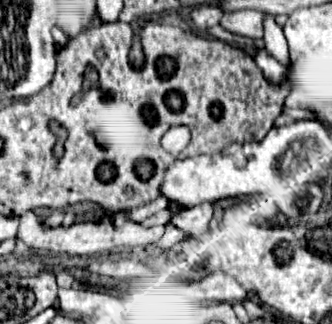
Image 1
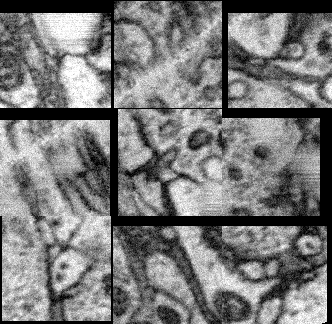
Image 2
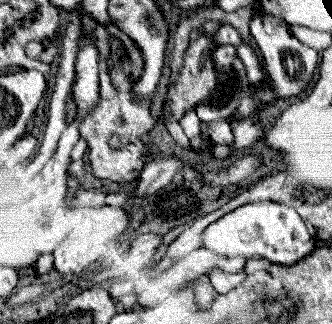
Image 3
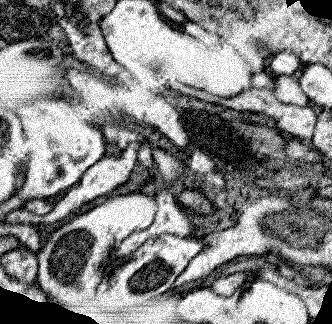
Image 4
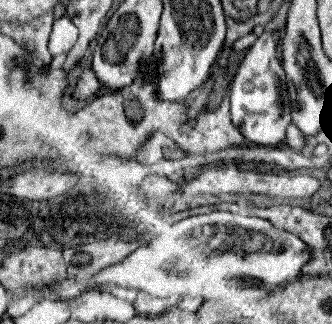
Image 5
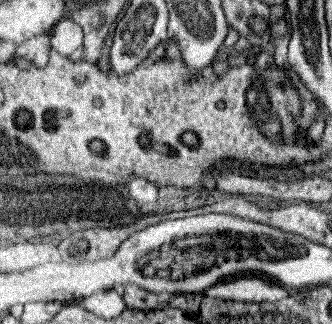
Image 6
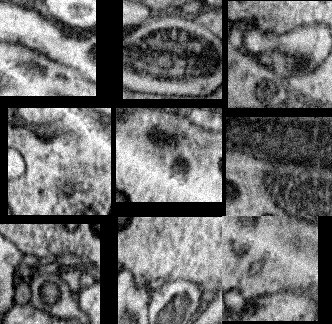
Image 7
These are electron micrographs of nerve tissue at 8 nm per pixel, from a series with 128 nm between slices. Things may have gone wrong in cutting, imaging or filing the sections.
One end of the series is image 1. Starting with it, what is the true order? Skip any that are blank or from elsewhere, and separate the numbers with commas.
1, 2, 3, 4, 5, 6, 7

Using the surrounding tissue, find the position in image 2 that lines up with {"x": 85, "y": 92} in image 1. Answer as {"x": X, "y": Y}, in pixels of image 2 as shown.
{"x": 234, "y": 80}

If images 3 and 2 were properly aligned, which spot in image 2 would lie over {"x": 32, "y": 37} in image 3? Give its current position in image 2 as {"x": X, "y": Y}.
{"x": 311, "y": 54}

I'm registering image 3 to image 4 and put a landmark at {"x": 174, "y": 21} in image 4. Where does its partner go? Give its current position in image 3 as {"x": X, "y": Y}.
{"x": 265, "y": 259}

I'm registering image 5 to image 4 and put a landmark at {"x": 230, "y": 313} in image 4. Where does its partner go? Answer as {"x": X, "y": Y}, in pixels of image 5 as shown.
{"x": 29, "y": 56}

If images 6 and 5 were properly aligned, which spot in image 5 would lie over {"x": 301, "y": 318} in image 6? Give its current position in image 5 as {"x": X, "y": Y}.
{"x": 293, "y": 314}

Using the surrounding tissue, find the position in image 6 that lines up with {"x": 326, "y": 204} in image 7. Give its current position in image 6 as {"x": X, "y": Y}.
{"x": 1, "y": 152}

